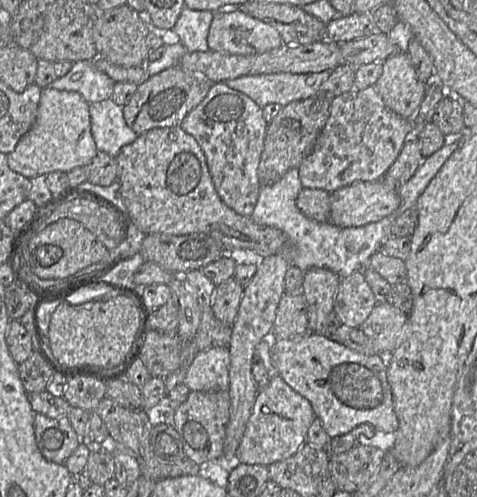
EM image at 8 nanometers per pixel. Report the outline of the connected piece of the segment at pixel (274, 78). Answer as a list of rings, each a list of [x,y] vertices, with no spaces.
[[[324,70],[303,74],[280,72],[246,75],[224,83],[250,97],[261,108],[268,104],[284,107],[293,101],[316,96],[331,72],[332,70]]]

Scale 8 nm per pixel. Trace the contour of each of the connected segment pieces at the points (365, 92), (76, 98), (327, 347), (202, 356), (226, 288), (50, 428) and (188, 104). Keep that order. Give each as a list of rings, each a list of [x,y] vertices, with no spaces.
[[[432,74],[413,119],[403,118],[387,108],[374,86],[352,89],[331,99],[330,116],[311,154],[298,167],[302,187],[332,193],[356,181],[382,179],[396,161],[407,136],[414,128],[431,121],[438,102],[447,95],[442,82]]]
[[[45,87],[41,92],[34,124],[19,140],[15,149],[7,154],[7,162],[12,171],[31,179],[54,171],[67,173],[76,167],[88,166],[97,152],[98,150],[91,133],[89,103],[77,92]]]
[[[308,332],[291,339],[271,336],[271,358],[276,374],[311,404],[315,415],[330,438],[350,432],[360,424],[369,424],[387,444],[397,431],[399,423],[394,412],[393,398],[387,381],[388,360],[385,355],[367,355],[349,349],[319,333]]]
[[[212,347],[198,352],[183,383],[190,391],[223,391],[229,387],[228,347]]]
[[[235,277],[217,285],[212,310],[221,322],[232,325],[239,309],[243,288]]]
[[[36,413],[34,430],[41,454],[53,463],[64,464],[81,442],[67,416],[50,418]]]
[[[174,65],[150,76],[137,87],[130,101],[123,107],[124,119],[137,135],[153,128],[179,126],[187,114],[206,97],[212,84],[205,76]]]

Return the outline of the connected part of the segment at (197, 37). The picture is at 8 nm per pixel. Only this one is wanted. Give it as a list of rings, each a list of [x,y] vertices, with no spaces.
[[[184,6],[172,29],[179,35],[187,52],[209,50],[207,38],[213,16],[212,11],[192,10]]]

